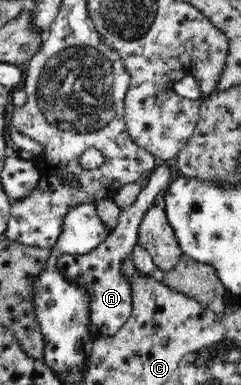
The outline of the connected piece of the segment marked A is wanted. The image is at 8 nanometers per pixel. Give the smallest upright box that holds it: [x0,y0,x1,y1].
[58,165,172,336]

